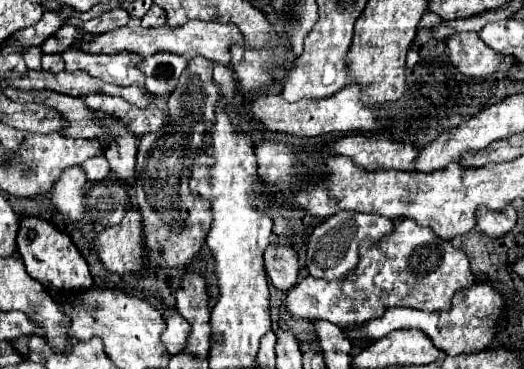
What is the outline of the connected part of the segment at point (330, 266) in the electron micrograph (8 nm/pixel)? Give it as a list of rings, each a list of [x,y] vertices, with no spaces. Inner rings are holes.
[[[339,211],[337,215],[325,219],[315,227],[309,237],[307,247],[307,269],[315,279],[345,279],[359,261],[359,245],[363,239],[379,243],[389,231],[393,231],[395,219],[381,217],[379,213],[357,213],[357,211]]]

